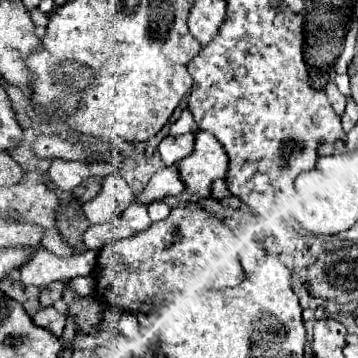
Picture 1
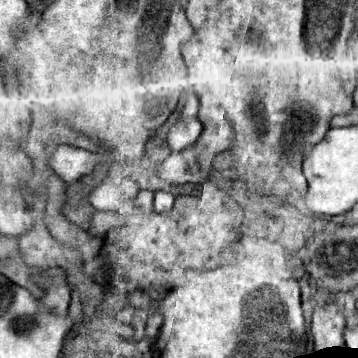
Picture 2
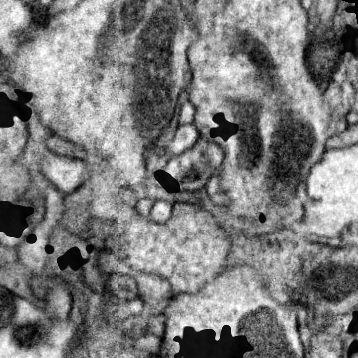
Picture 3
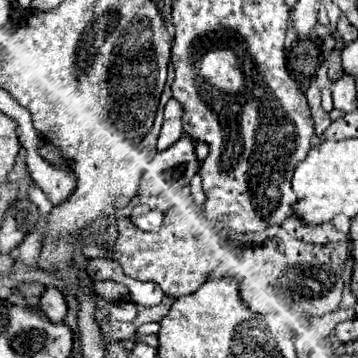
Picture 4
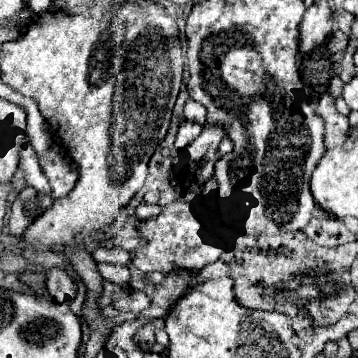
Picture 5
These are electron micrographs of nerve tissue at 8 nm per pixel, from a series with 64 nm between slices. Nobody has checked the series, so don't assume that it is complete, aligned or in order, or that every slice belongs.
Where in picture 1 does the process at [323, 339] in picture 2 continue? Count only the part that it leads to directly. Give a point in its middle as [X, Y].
[330, 335]

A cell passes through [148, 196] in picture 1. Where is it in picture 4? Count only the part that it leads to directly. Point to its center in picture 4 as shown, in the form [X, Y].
[172, 169]

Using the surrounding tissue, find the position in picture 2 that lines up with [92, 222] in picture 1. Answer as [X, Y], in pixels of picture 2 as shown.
[98, 209]

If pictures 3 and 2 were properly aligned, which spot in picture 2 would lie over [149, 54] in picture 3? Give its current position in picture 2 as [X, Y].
[142, 47]

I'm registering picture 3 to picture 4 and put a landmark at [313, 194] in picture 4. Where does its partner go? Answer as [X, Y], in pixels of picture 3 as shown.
[329, 197]

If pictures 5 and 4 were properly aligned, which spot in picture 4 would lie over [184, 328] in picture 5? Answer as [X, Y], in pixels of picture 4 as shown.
[178, 336]

